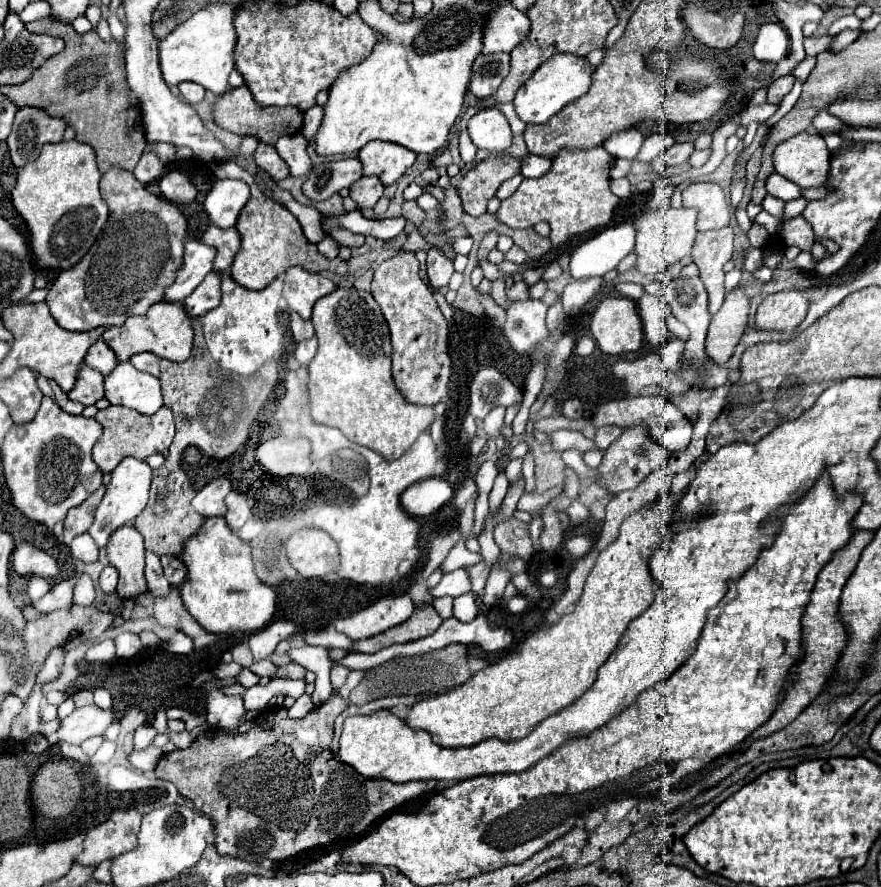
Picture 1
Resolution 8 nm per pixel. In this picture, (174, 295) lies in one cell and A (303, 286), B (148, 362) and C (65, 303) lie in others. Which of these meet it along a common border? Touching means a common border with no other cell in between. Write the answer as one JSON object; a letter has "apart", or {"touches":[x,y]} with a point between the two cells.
{"A":"apart","B":"apart","C":{"touches":[178,271]}}

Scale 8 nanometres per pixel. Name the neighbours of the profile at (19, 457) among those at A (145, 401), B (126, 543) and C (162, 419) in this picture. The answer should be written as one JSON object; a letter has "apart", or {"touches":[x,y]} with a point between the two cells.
{"A":"apart","B":"apart","C":{"touches":[94,445]}}

